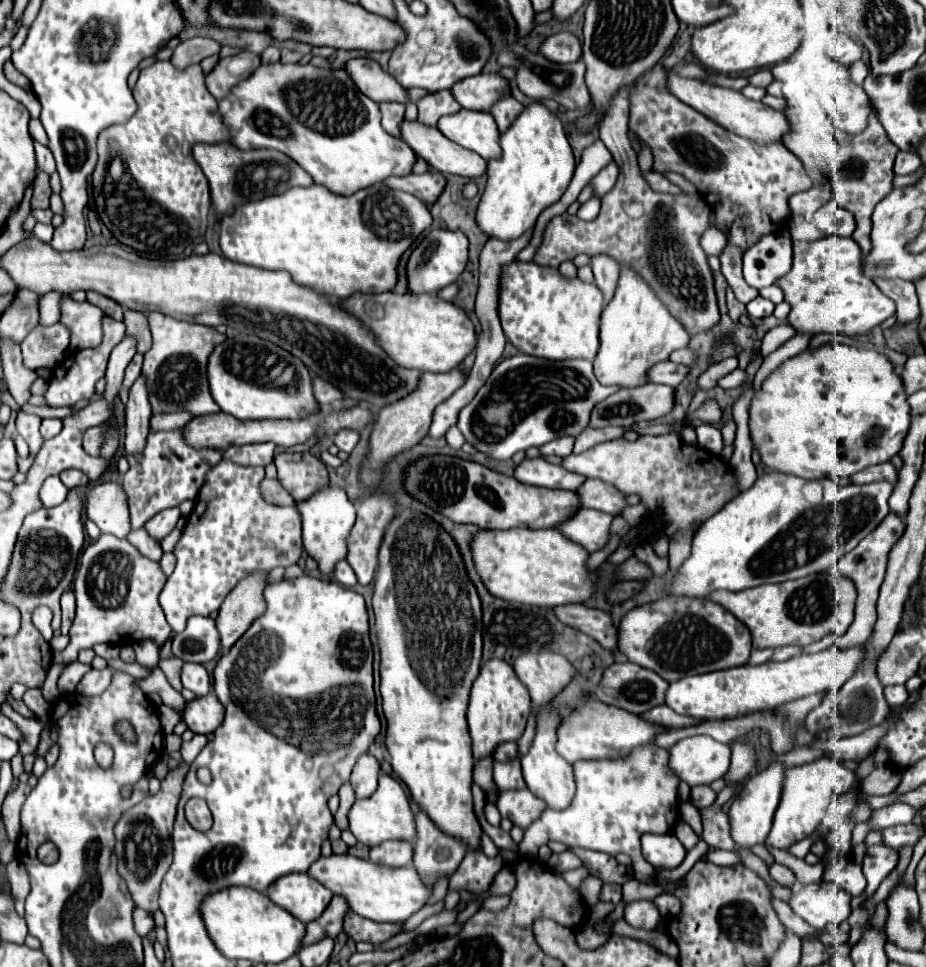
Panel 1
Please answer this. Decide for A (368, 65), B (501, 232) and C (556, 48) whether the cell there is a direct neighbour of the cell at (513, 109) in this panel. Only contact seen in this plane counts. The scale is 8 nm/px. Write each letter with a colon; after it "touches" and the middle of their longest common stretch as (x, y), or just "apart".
A: apart
B: touches (512, 121)
C: apart

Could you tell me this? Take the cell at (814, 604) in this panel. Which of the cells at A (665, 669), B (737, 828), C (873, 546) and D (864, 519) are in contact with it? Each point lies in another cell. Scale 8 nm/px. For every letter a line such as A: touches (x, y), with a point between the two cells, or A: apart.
A: touches (735, 617)
B: apart
C: touches (853, 618)
D: touches (767, 583)

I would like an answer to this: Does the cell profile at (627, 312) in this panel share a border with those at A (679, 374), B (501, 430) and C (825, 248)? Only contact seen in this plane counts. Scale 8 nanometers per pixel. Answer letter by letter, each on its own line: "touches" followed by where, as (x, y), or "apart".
A: touches (651, 367)
B: touches (599, 381)
C: apart

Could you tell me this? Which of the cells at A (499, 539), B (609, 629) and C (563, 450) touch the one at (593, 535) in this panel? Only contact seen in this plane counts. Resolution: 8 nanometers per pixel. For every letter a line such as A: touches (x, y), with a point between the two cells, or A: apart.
A: touches (571, 540)
B: apart
C: apart

